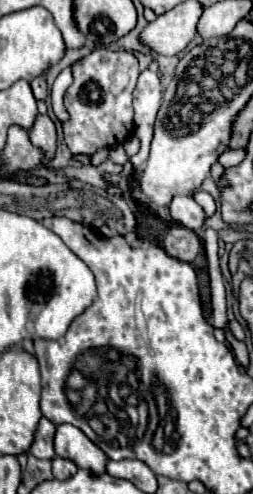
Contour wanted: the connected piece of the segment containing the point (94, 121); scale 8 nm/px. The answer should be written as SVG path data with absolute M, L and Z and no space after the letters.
M98 47L74 63L74 83L64 95L64 107L70 121L62 123L64 141L72 153L94 155L100 149L124 143L124 139L134 131L132 91L138 75L138 61L130 51Z

